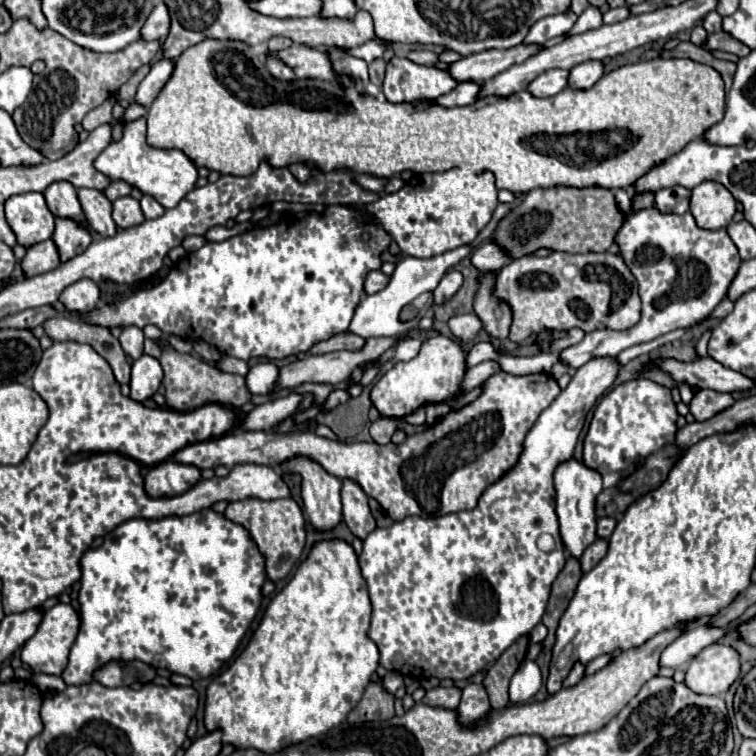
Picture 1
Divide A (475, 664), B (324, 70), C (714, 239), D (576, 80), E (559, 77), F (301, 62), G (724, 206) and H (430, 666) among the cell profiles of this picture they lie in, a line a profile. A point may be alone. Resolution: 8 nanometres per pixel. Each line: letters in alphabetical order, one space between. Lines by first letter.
A H
B F
C
D
E
G

